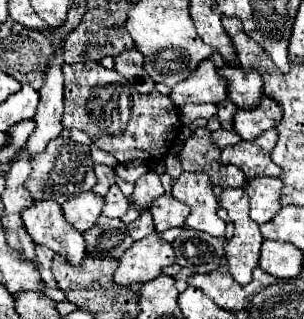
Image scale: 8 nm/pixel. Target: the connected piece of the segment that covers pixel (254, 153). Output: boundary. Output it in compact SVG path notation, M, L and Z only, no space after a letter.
M276 128L262 132L252 142L240 142L222 150L222 164L238 166L246 178L254 176L280 176L280 168L270 158L270 148L276 144Z

